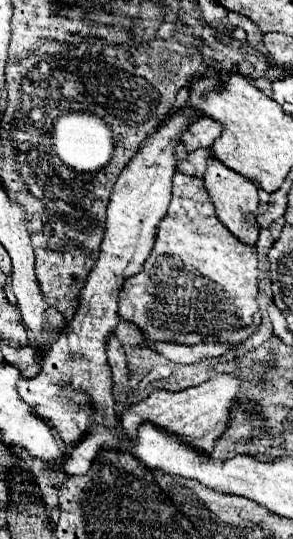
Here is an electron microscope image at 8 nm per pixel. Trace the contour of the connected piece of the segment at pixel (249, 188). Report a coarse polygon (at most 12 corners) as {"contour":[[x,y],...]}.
{"contour":[[215,156],[203,182],[219,218],[255,244],[255,182]]}

